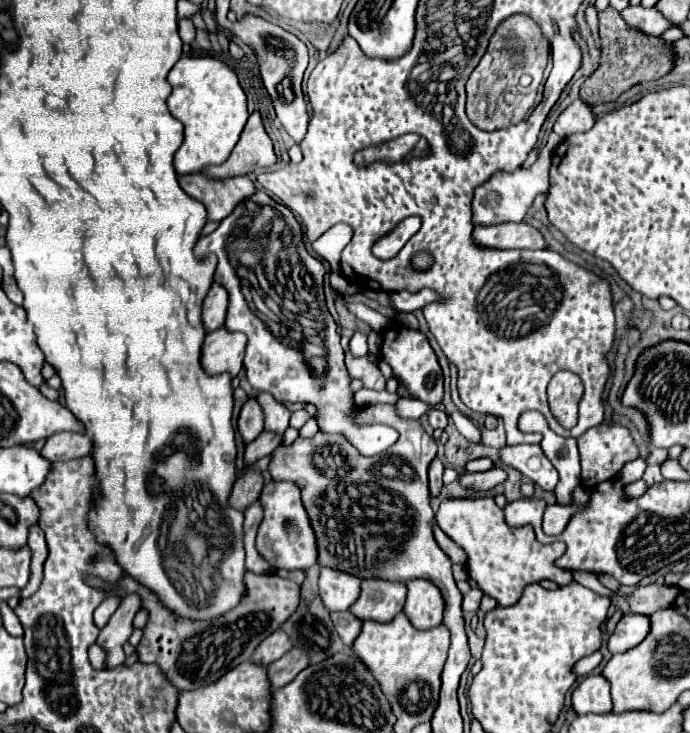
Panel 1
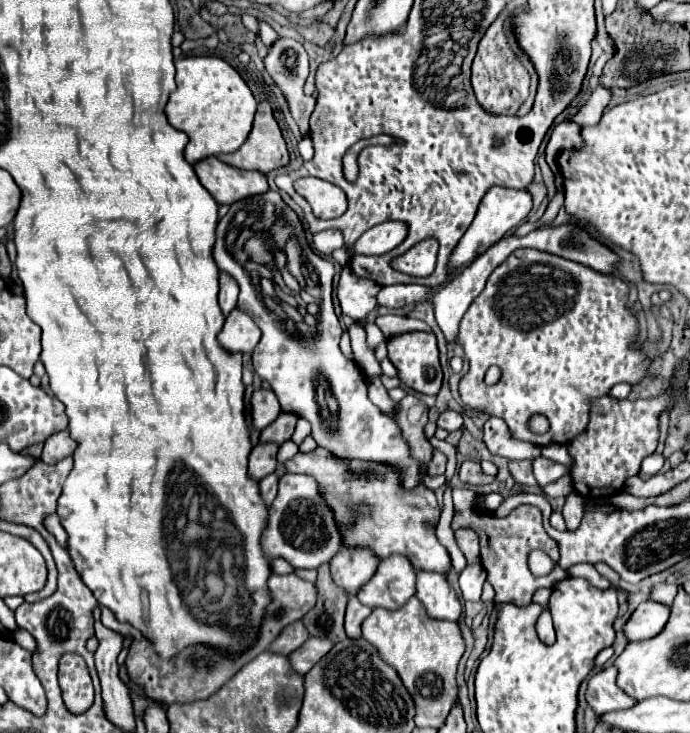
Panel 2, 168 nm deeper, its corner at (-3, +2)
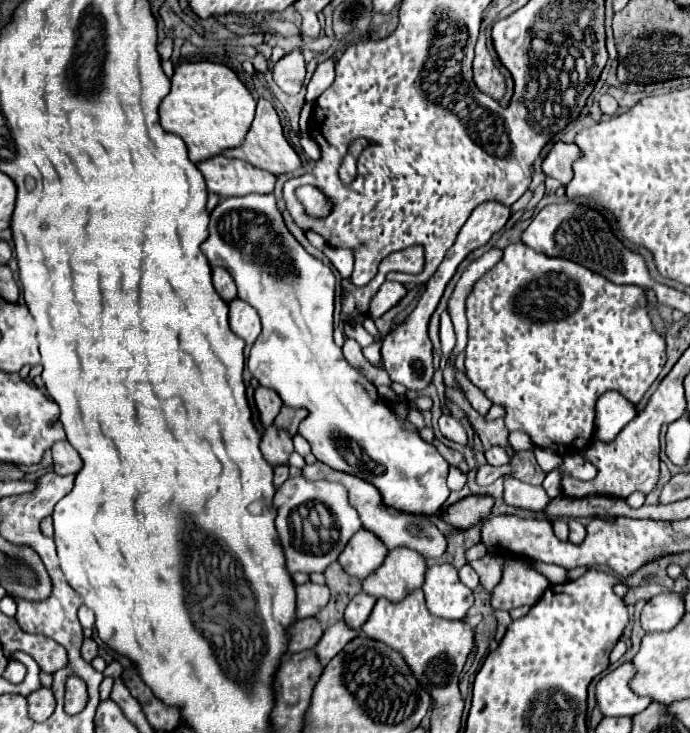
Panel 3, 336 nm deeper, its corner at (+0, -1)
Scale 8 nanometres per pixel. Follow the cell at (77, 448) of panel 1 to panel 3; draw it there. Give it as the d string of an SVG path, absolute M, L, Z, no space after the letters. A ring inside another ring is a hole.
M66 440L52 446L52 456L54 456L54 472L56 474L76 474L82 468L80 454Z

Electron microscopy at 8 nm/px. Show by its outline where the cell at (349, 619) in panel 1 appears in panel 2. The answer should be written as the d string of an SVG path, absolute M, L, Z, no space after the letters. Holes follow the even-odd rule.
M355 597L349 599L347 611L345 611L345 633L347 633L349 639L359 639L361 637L361 623L369 613L371 613L371 609L361 605Z

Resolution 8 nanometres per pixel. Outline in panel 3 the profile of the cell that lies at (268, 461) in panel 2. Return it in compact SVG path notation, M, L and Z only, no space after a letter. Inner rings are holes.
M274 424L266 428L264 436L262 436L262 442L260 442L260 450L264 454L264 458L272 464L272 466L278 466L278 464L286 464L290 454L294 452L294 444L292 444L292 434L282 430L282 428L276 428Z

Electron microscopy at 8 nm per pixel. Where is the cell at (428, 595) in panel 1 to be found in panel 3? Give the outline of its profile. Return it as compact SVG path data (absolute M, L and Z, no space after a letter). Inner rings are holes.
M452 564L430 566L422 590L430 614L440 618L462 620L474 604L474 592L460 582L458 570Z

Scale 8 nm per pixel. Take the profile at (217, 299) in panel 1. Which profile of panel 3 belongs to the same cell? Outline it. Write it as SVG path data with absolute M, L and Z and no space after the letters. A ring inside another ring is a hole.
M212 268L212 282L224 302L230 302L236 298L236 284L232 276L226 272L226 268Z

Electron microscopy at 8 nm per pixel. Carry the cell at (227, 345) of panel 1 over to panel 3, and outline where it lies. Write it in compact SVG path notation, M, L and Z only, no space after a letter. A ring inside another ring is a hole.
M234 298L230 304L230 328L236 336L240 336L248 346L254 344L254 340L260 334L260 316L256 308L246 304L240 298Z

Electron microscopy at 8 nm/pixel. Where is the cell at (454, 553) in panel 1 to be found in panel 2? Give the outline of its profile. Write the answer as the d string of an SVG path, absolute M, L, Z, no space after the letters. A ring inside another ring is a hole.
M469 529L455 531L455 541L457 541L459 549L463 551L467 563L477 563L479 561L479 539L475 537L473 531L469 531Z

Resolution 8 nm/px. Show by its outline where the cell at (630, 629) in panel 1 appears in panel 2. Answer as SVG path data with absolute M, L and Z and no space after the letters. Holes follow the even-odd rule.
M643 601L631 613L629 621L623 625L623 633L629 643L651 639L663 629L667 617L669 617L669 607L655 601Z

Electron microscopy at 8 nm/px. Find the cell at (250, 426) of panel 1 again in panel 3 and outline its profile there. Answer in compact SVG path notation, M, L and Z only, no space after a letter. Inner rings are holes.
M258 386L256 392L254 392L254 400L256 400L256 406L258 406L258 412L260 412L260 420L264 426L270 426L274 422L274 418L278 416L280 408L282 408L282 400L280 396L272 390L272 388L264 388L264 386Z

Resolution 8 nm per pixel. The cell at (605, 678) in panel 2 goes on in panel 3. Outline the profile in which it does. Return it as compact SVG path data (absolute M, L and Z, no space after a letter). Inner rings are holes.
M626 662L598 682L596 700L604 716L634 716L644 708L648 708L652 698L638 696L630 688L630 680L634 676L636 676L634 664Z

